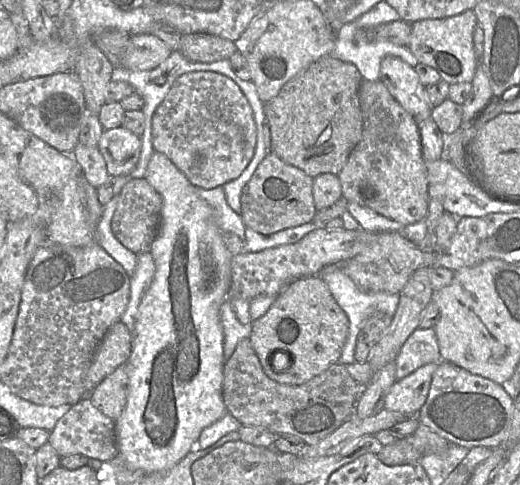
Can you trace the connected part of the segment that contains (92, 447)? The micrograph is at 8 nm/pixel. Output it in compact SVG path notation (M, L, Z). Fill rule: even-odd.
M89 396L72 405L70 410L57 421L54 429L50 432L48 443L60 457L80 453L104 462L110 461L119 454L115 421L98 410L92 404Z

